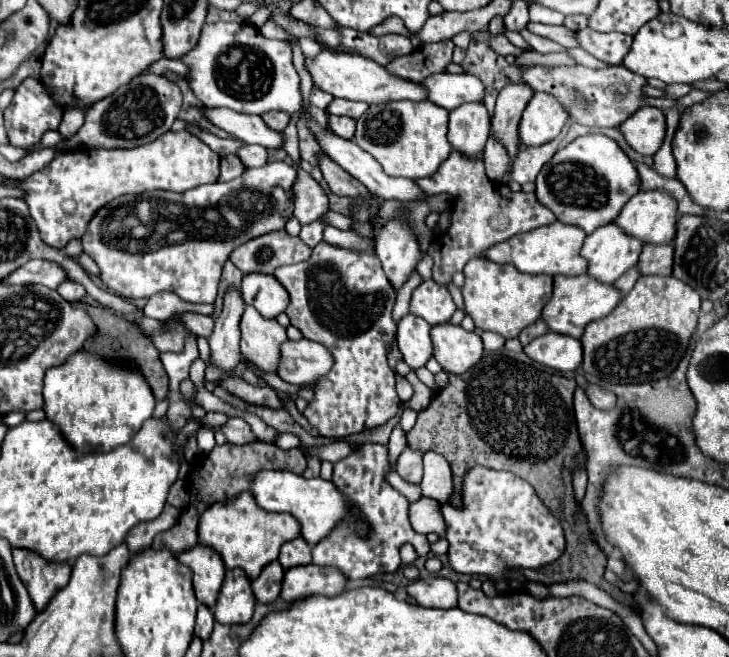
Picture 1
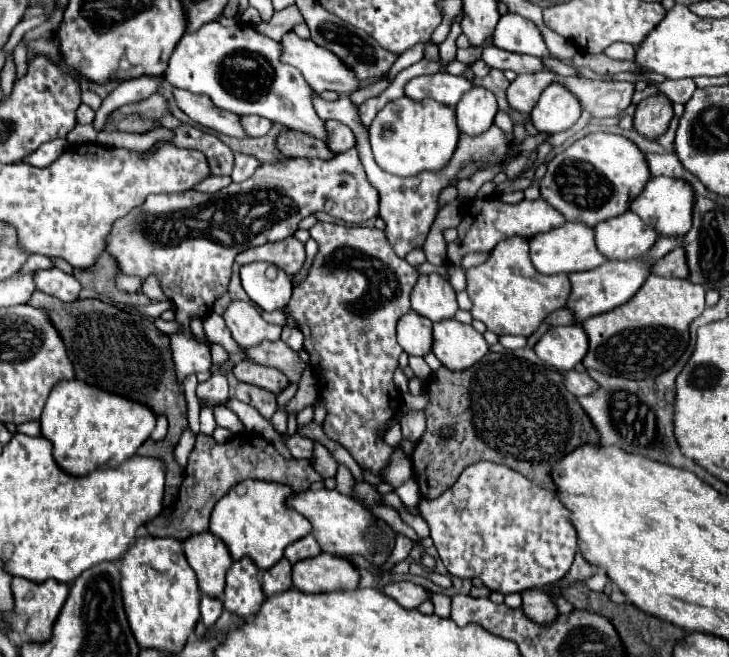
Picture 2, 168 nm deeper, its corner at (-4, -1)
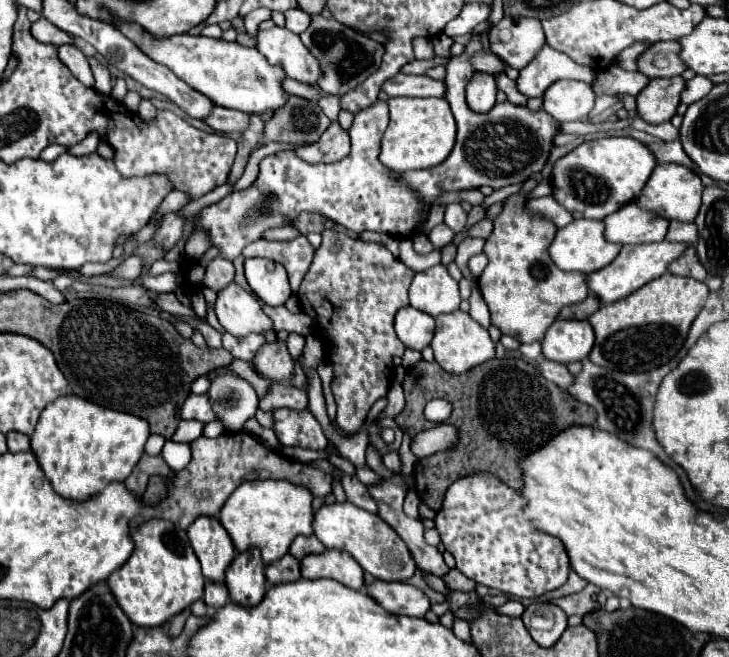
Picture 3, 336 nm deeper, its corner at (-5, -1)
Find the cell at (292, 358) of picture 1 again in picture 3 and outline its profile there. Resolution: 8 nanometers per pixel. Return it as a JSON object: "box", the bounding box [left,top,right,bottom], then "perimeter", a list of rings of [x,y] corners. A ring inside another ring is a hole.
{"box":[223,333,265,361],"perimeter":[[[223,333],[223,349],[227,349],[233,357],[251,361],[251,357],[259,351],[259,347],[265,343],[263,335],[251,333],[245,337],[233,337],[231,333]]]}

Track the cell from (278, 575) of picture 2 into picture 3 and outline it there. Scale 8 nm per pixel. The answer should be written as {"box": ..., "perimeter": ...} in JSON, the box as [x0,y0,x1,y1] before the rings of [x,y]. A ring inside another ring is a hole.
{"box":[265,553,301,585],"perimeter":[[[287,553],[287,555],[281,557],[279,561],[273,561],[273,563],[269,563],[269,565],[265,567],[265,577],[267,577],[267,581],[269,581],[271,585],[297,581],[297,579],[301,579],[299,561]]]}

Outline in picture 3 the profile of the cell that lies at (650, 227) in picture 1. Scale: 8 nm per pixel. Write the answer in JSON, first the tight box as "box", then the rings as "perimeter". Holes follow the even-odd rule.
{"box":[637,163,703,221],"perimeter":[[[663,163],[657,165],[655,171],[651,173],[647,185],[643,187],[641,197],[637,199],[637,203],[643,209],[649,209],[653,213],[659,213],[667,219],[677,219],[677,221],[693,221],[699,205],[701,205],[701,191],[703,191],[703,183],[699,179],[697,173],[693,173],[691,169],[677,165],[677,163]]]}

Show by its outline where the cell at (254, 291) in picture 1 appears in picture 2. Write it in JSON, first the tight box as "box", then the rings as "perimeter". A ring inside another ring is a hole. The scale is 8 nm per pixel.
{"box":[240,263,292,311],"perimeter":[[[250,263],[240,269],[242,287],[262,311],[280,311],[292,297],[292,281],[278,271],[276,279],[266,279],[266,263]]]}

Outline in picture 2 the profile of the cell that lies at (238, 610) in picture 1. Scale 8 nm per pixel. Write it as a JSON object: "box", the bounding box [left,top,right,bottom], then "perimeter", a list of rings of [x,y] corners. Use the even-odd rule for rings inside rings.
{"box":[222,557,264,619],"perimeter":[[[250,557],[234,561],[234,565],[228,569],[222,603],[226,611],[242,619],[250,619],[260,611],[264,593],[258,581],[258,567],[254,565],[254,561],[250,561]]]}

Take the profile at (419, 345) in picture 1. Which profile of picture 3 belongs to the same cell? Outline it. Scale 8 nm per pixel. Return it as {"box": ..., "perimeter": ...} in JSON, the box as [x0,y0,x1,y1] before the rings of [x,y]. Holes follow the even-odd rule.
{"box":[395,305,435,351],"perimeter":[[[411,305],[403,307],[395,315],[395,331],[405,347],[423,351],[433,339],[435,319],[423,311],[413,309]]]}

